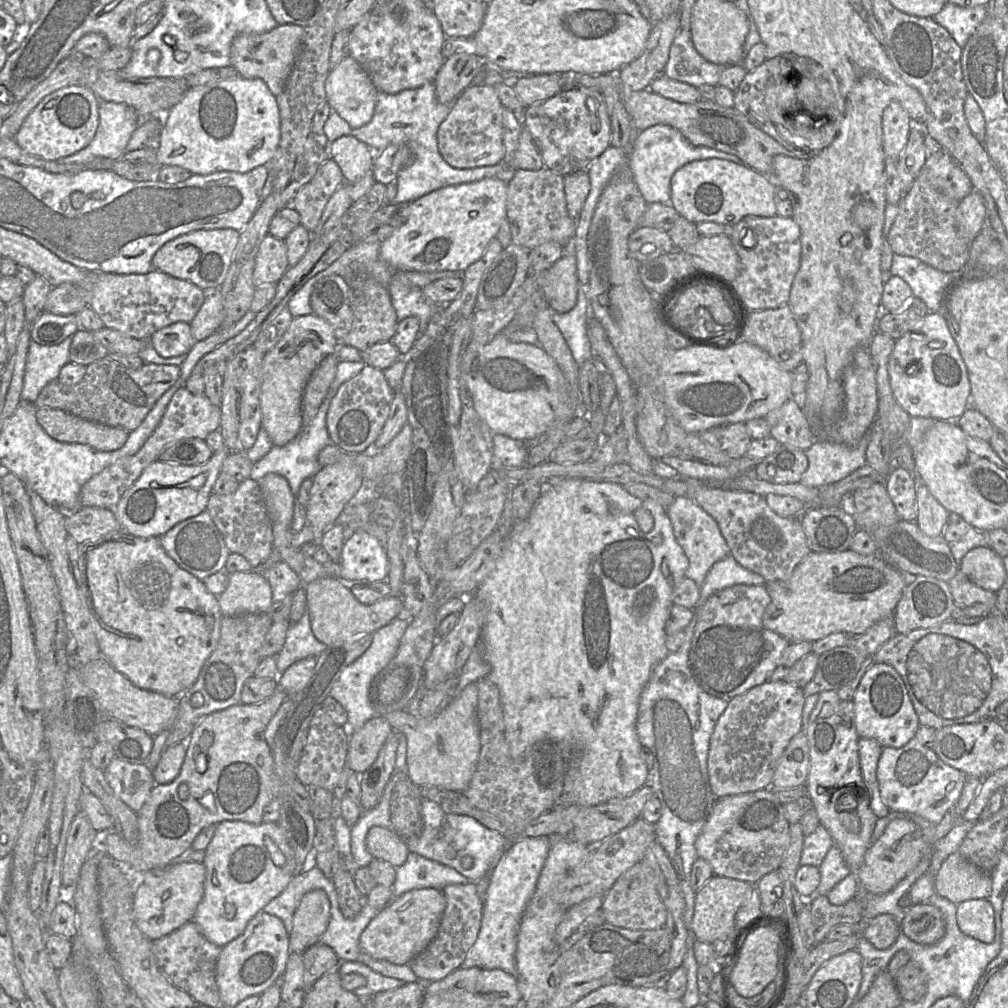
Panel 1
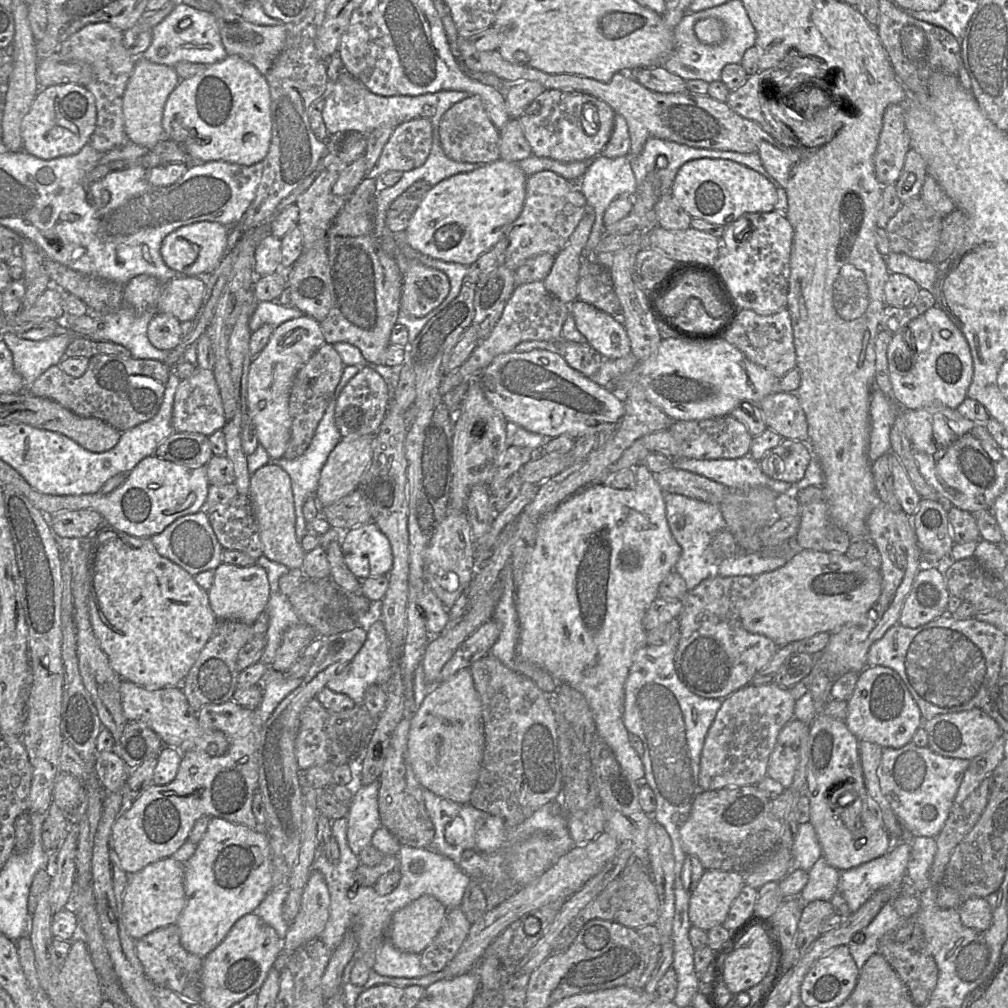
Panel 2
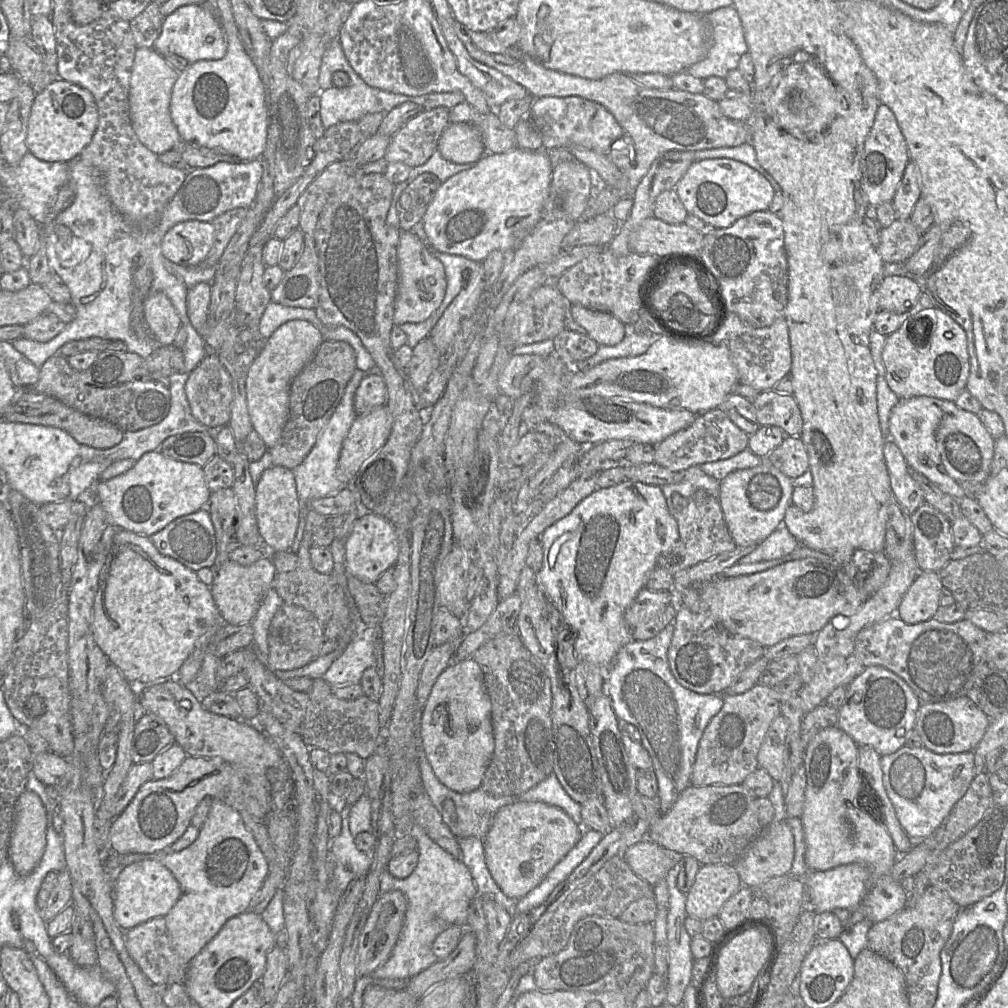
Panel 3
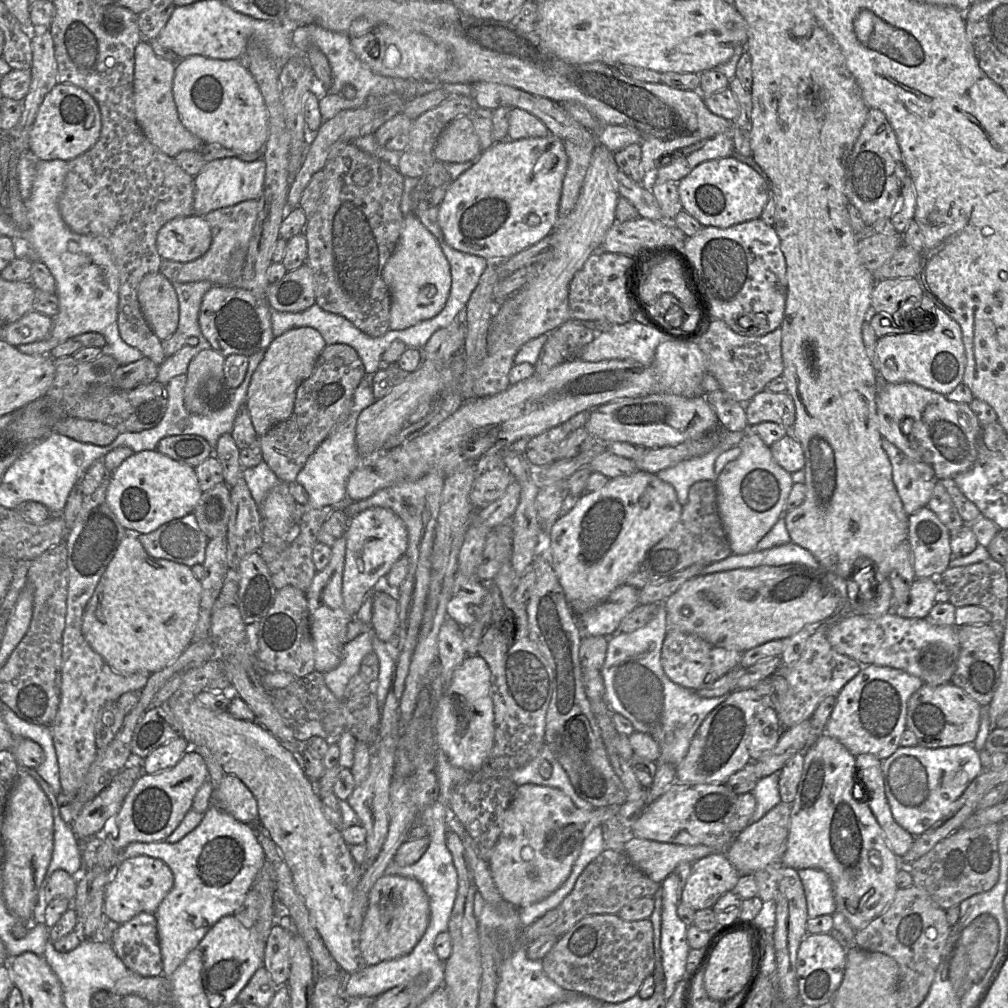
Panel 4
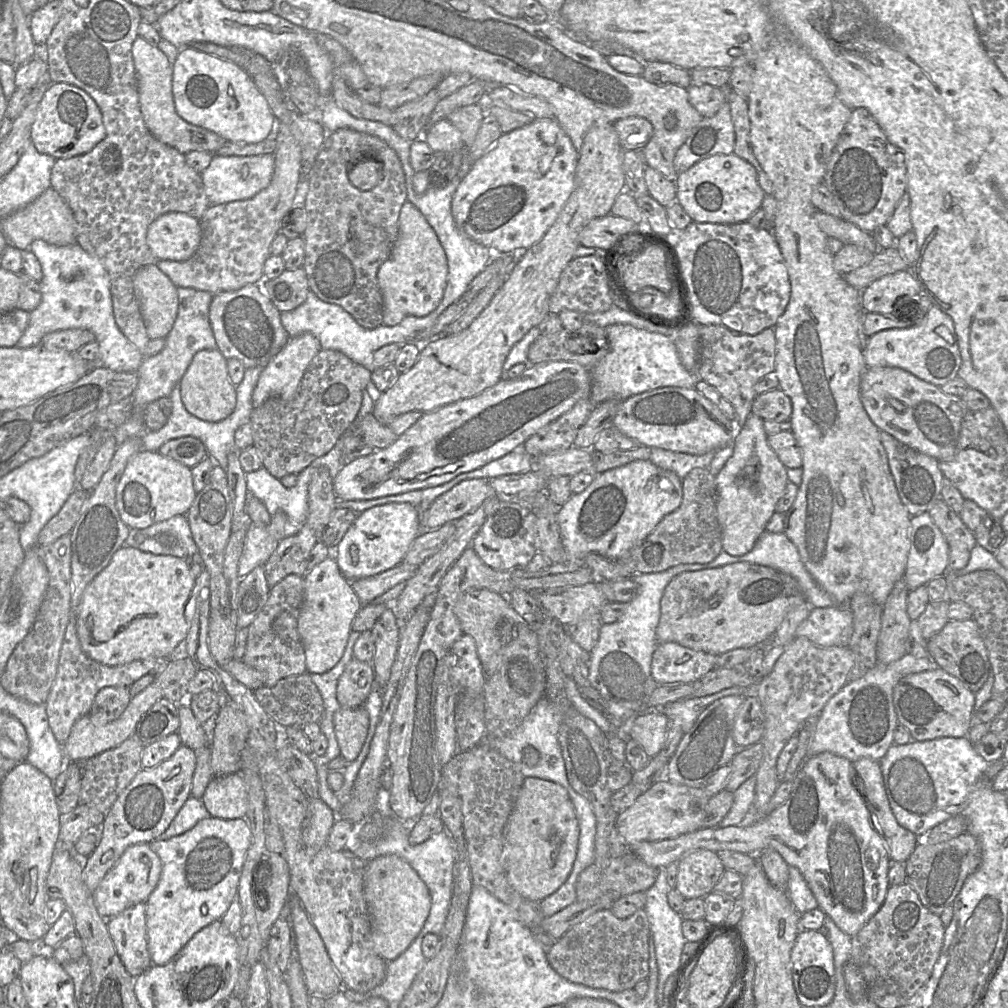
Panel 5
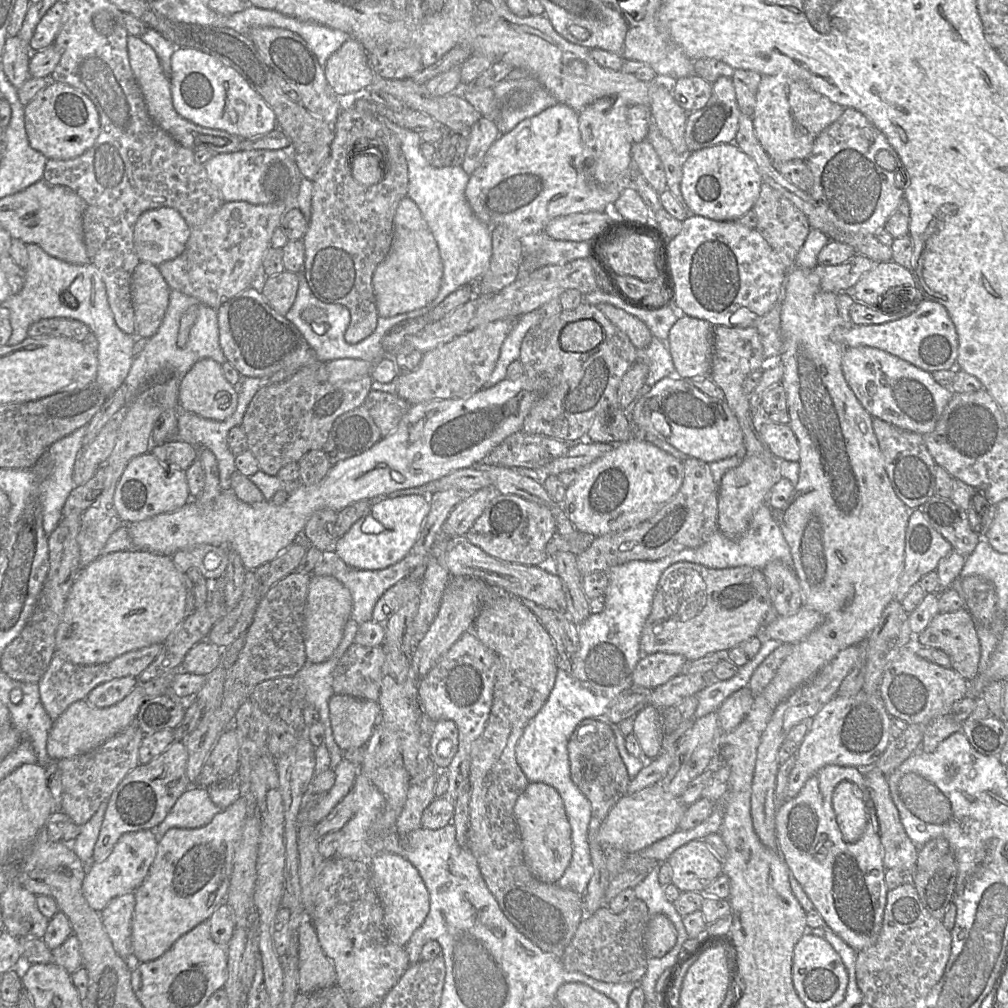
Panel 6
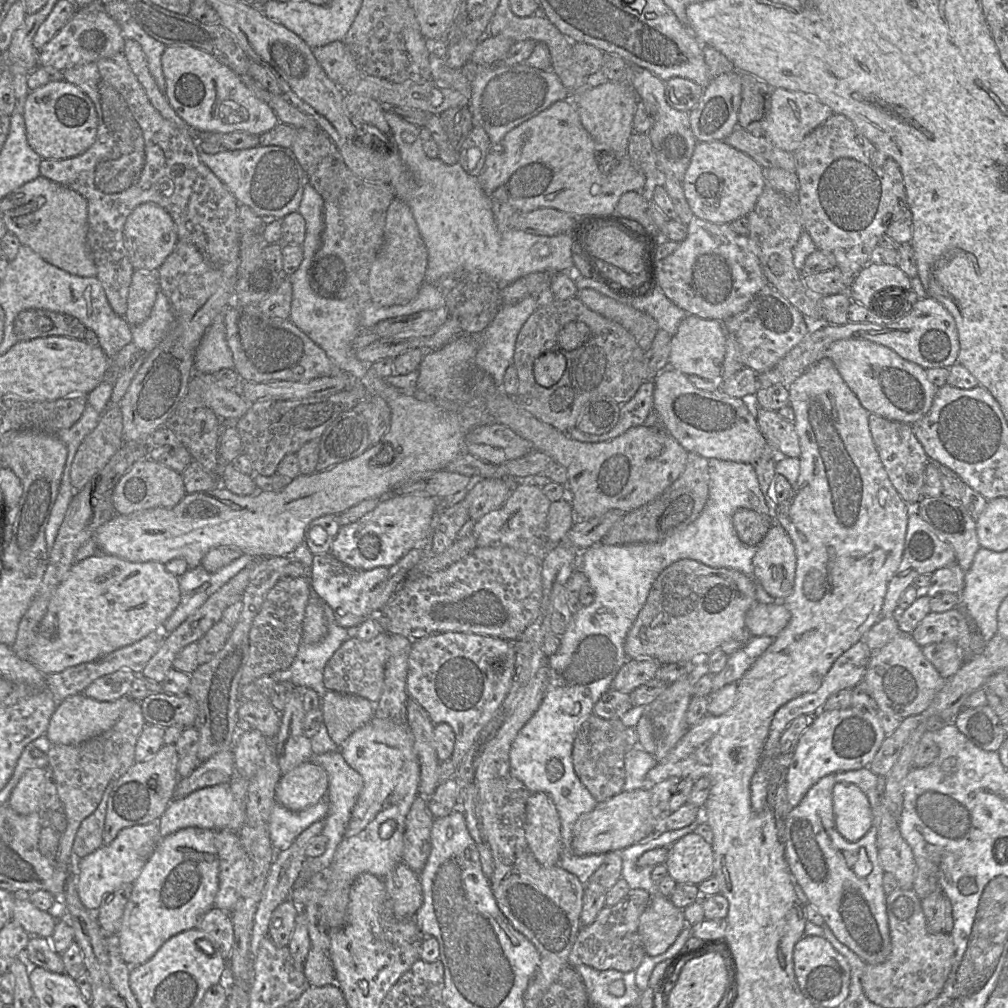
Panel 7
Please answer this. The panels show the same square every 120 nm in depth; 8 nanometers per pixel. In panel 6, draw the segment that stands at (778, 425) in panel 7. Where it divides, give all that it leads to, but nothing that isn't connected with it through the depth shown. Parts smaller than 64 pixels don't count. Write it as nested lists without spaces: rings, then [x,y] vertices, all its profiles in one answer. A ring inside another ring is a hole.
[[[765,421],[760,427],[760,435],[778,460],[799,461],[799,444],[789,425]]]

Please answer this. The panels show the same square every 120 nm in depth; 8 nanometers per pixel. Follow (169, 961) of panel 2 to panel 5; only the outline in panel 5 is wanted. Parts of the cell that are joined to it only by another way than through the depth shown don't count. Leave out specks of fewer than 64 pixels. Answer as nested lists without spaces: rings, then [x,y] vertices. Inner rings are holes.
[[[137,903],[106,919],[116,952],[127,972],[136,978],[151,965],[147,946],[146,905]]]

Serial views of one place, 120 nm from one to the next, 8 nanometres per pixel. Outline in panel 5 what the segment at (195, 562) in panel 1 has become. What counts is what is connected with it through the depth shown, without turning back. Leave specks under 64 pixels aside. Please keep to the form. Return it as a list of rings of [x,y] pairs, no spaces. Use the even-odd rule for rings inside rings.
[[[185,515],[174,516],[144,529],[130,528],[123,546],[185,559],[198,555],[198,547]]]

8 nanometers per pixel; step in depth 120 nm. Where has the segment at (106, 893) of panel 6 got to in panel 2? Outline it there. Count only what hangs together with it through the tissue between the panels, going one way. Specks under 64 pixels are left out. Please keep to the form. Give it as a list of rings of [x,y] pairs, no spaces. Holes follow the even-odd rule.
[[[171,856],[129,874],[123,901],[123,919],[127,932],[134,940],[155,929],[176,923],[186,903],[185,863]]]

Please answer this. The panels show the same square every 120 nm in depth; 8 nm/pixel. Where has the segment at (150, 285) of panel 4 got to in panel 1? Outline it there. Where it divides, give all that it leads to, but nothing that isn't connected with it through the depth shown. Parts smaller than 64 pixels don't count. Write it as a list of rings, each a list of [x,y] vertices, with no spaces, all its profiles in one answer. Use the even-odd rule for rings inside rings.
[[[176,322],[157,330],[149,343],[164,358],[187,354],[195,344],[189,323]]]

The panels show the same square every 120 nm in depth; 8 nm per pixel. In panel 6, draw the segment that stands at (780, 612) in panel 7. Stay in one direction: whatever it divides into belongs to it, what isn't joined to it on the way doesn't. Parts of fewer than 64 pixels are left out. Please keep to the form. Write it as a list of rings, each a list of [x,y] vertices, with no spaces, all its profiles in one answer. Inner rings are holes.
[[[801,607],[794,615],[777,616],[774,621],[763,627],[761,635],[764,639],[794,644],[810,634],[822,621],[820,613],[808,607]]]

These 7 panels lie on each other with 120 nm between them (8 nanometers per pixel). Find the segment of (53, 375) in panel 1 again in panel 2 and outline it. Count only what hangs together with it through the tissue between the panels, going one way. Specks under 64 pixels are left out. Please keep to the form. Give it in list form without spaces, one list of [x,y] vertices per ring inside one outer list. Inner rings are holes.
[[[3,331],[2,339],[12,352],[14,368],[24,381],[25,391],[49,367],[60,364],[75,336],[69,332],[32,341],[18,337],[14,331]]]

